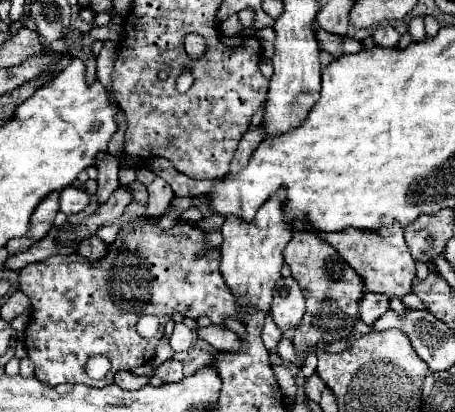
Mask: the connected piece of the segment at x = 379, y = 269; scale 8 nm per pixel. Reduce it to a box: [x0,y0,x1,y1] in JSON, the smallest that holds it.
[320,223,416,299]

